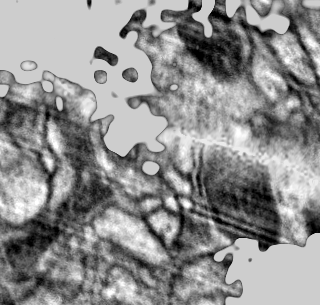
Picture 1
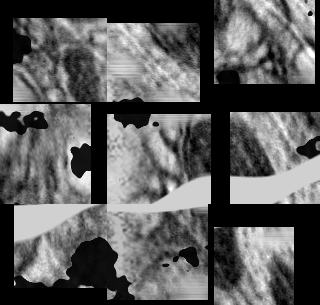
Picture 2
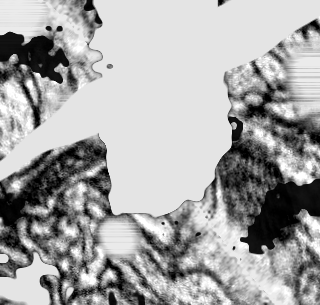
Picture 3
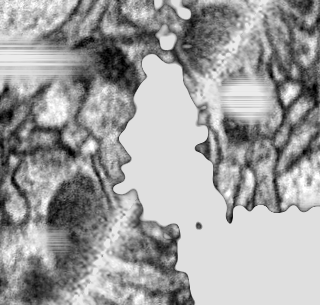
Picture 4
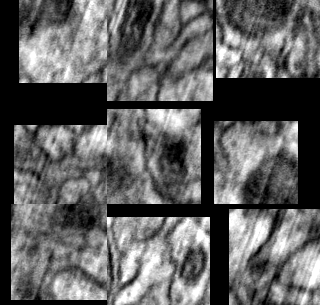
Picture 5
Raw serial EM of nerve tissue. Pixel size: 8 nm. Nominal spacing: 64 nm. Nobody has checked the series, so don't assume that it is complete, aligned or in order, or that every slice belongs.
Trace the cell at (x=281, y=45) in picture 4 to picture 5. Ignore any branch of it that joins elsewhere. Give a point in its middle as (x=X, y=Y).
(x=315, y=28)

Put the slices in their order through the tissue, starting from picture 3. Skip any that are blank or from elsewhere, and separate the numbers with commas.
3, 1, 2, 5, 4

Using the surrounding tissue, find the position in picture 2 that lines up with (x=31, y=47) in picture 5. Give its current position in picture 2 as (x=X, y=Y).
(x=185, y=71)

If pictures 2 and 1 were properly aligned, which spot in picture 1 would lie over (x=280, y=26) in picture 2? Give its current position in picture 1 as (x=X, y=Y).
(x=309, y=79)

